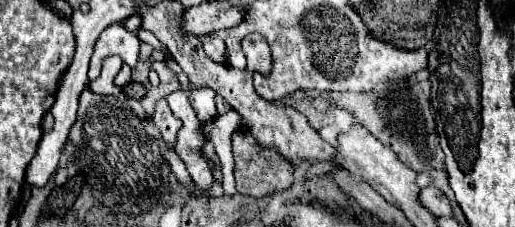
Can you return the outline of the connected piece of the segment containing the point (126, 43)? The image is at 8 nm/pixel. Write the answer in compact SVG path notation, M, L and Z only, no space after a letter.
M112 22L96 40L96 50L92 54L92 68L88 70L88 80L92 82L94 78L98 78L102 68L102 58L112 54L120 56L128 66L136 68L138 48L140 48L140 40L136 32L126 30L124 22Z

